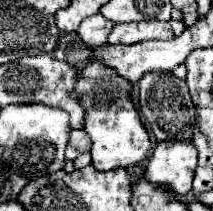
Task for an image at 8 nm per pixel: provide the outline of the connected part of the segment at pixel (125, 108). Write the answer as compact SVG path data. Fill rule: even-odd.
M63 34L57 50L53 52L53 58L71 64L79 72L73 94L77 94L79 104L85 108L83 130L91 138L91 164L97 170L113 170L133 166L147 158L151 154L151 142L133 104L133 84L127 82L123 76L117 76L117 72L113 72L111 68L105 68L101 62L97 62L93 48L85 46L77 38L77 34Z

